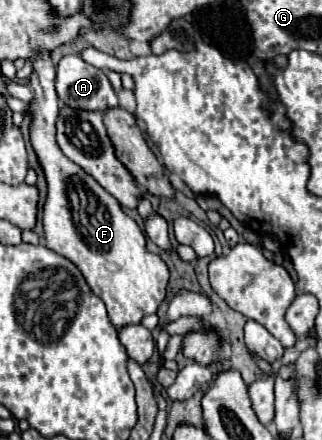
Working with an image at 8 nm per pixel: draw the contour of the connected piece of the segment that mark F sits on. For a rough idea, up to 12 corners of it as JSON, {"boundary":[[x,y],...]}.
{"boundary":[[50,53],[32,57],[30,143],[44,241],[112,327],[166,297],[168,267],[122,205],[56,143]]}

